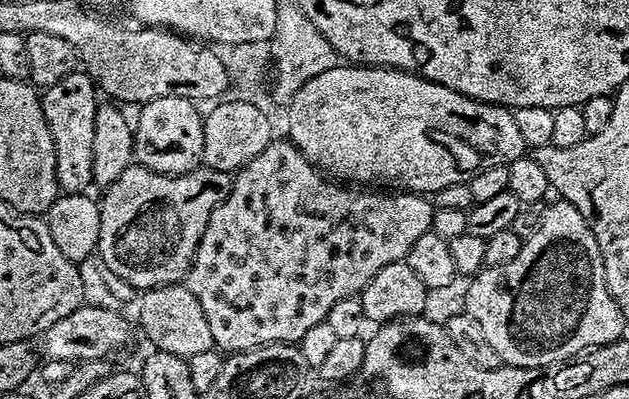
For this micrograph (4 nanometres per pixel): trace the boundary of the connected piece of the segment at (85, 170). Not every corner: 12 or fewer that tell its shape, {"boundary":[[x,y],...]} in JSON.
{"boundary":[[84,70],[44,92],[57,180],[94,186],[99,88]]}

